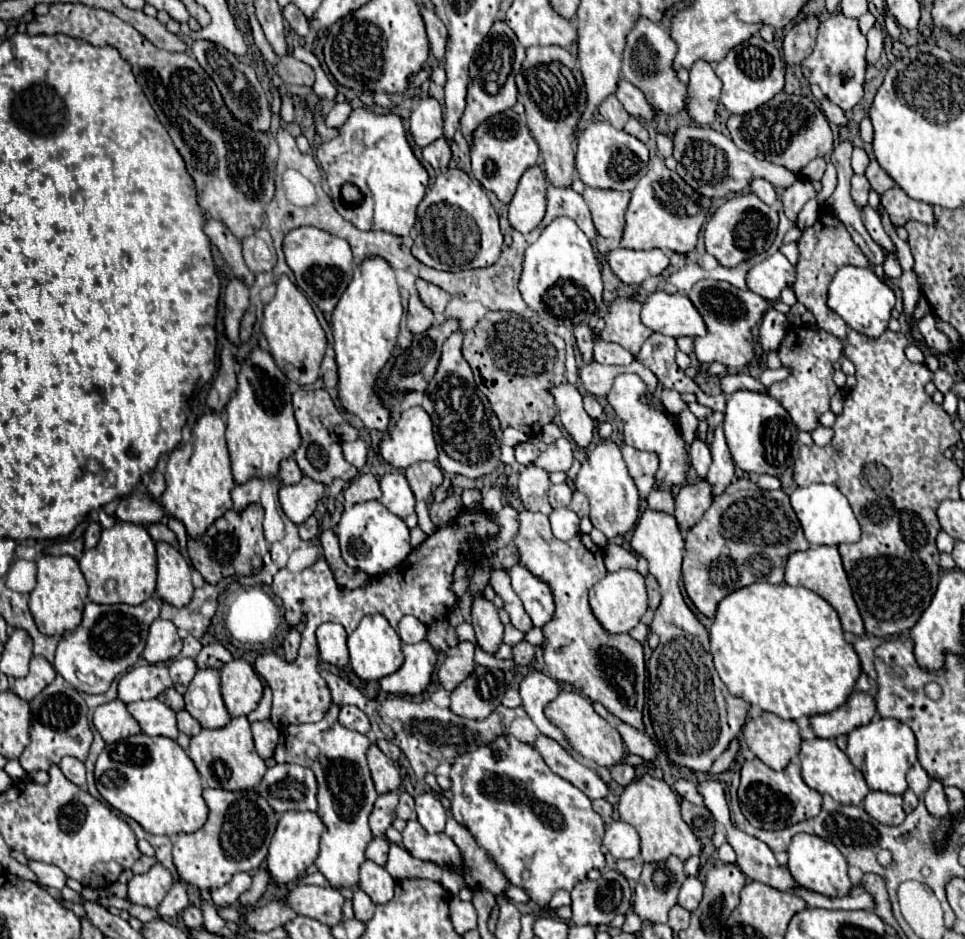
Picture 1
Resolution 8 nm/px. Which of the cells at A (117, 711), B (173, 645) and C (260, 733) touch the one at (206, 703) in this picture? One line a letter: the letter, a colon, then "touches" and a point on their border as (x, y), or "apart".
A: apart
B: apart
C: apart

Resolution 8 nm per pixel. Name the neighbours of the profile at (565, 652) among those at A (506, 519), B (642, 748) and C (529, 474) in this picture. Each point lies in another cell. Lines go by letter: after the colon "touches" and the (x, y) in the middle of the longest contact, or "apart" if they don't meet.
A: touches (517, 517)
B: touches (632, 726)
C: touches (526, 508)

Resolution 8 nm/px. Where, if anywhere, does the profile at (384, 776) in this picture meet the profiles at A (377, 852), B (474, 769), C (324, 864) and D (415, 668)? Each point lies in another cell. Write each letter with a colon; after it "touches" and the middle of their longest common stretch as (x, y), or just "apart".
A: apart
B: apart
C: touches (370, 770)
D: apart

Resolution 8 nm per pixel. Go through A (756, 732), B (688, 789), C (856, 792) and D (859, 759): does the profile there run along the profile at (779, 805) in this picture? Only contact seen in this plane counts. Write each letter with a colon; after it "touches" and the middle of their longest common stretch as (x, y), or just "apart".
A: touches (773, 768)
B: apart
C: touches (806, 782)
D: apart

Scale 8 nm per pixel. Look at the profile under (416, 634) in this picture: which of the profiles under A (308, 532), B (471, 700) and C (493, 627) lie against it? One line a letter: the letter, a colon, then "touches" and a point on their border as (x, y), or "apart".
A: apart
B: apart
C: apart

